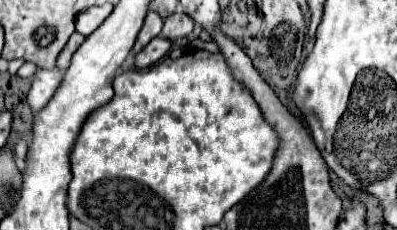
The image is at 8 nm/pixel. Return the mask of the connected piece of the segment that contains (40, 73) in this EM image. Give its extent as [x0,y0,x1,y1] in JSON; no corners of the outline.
[27,69,61,113]

